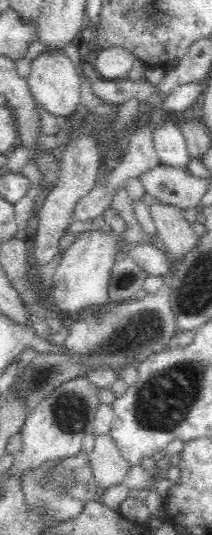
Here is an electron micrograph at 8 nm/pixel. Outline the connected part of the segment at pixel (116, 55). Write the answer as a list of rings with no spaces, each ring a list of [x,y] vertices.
[[[124,47],[100,49],[92,58],[94,69],[105,80],[124,80],[133,69],[136,57]]]

